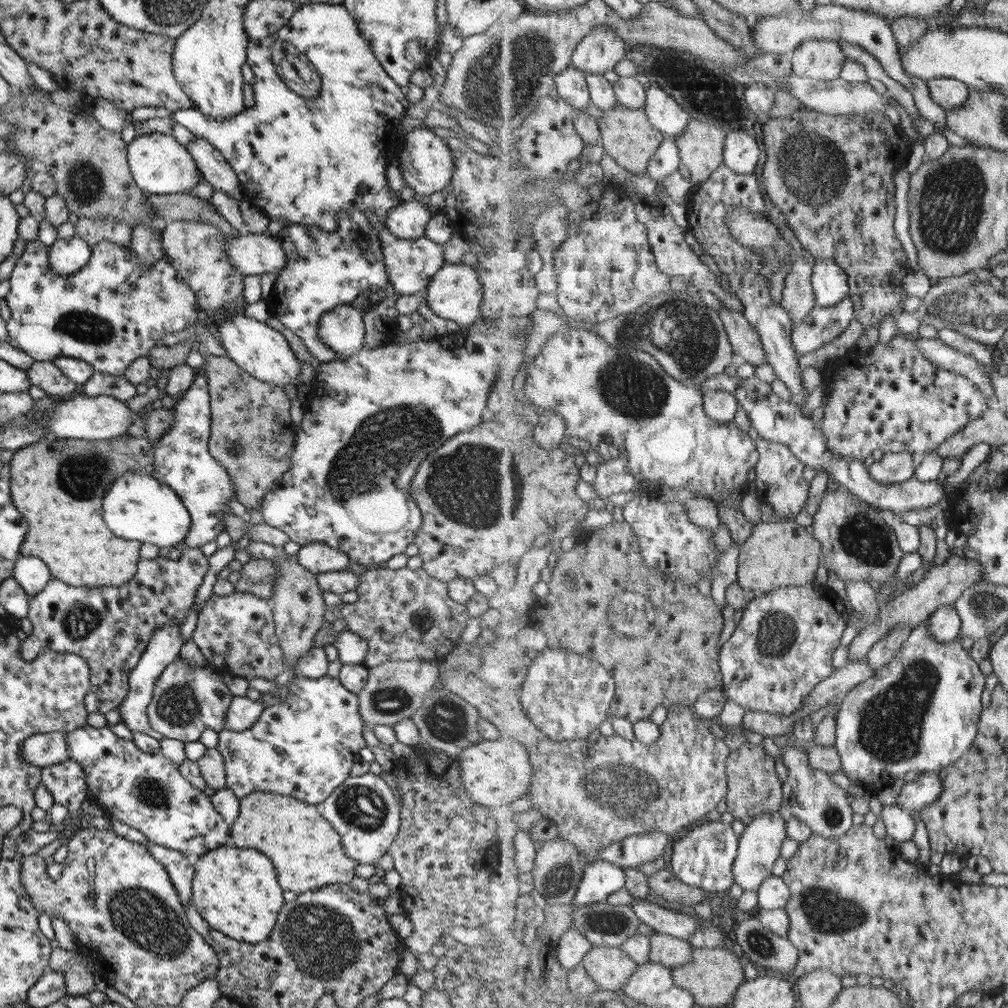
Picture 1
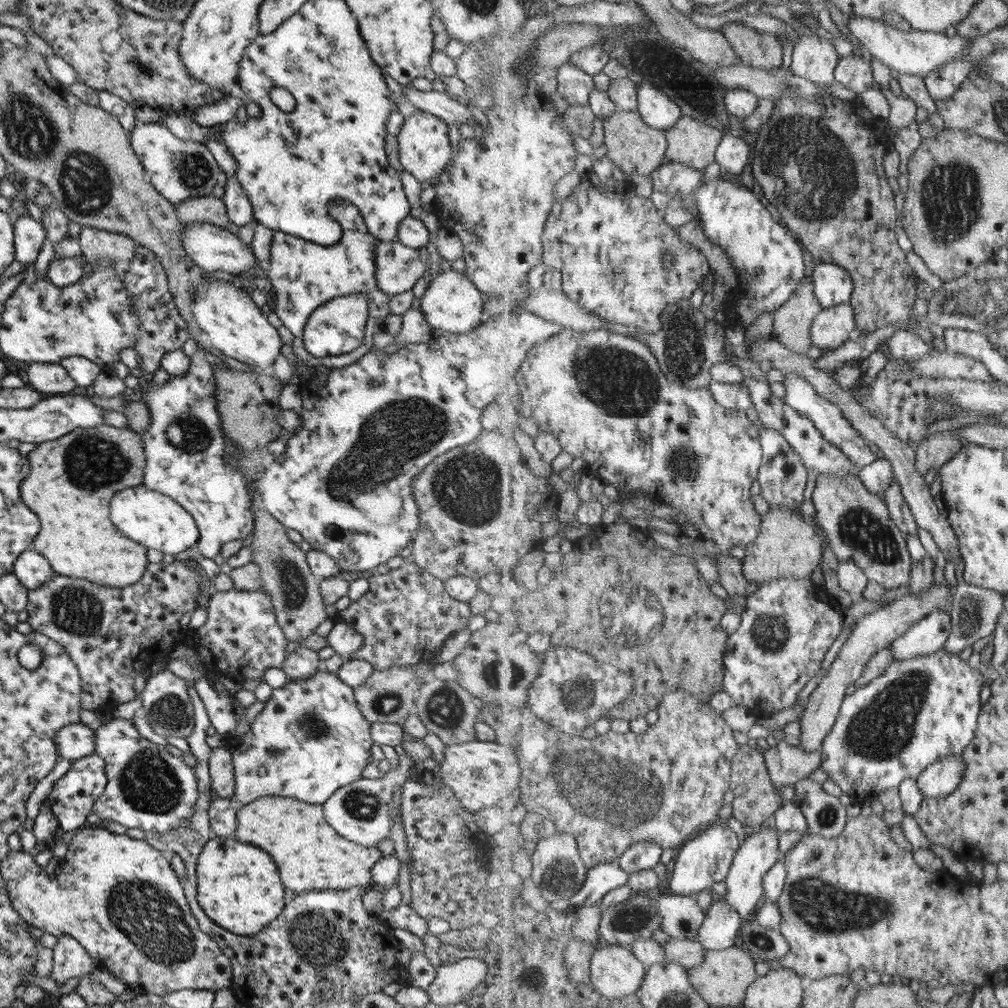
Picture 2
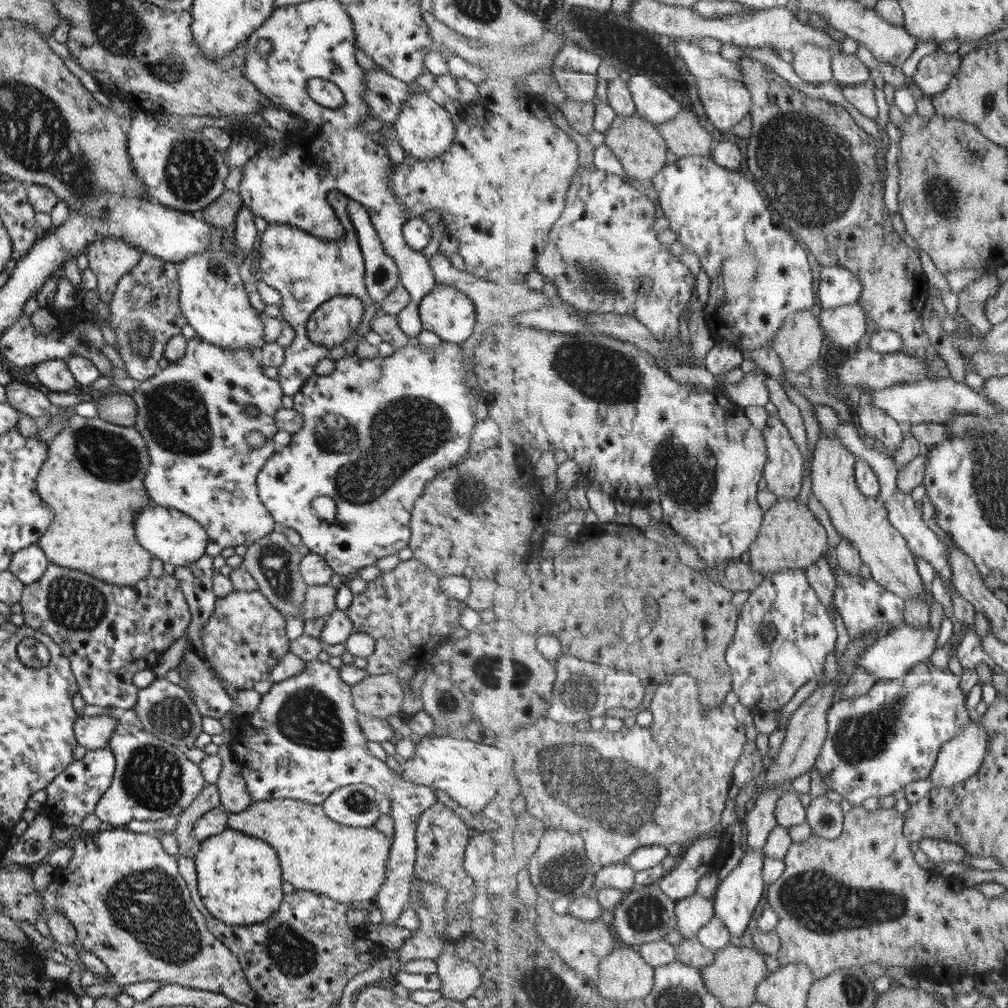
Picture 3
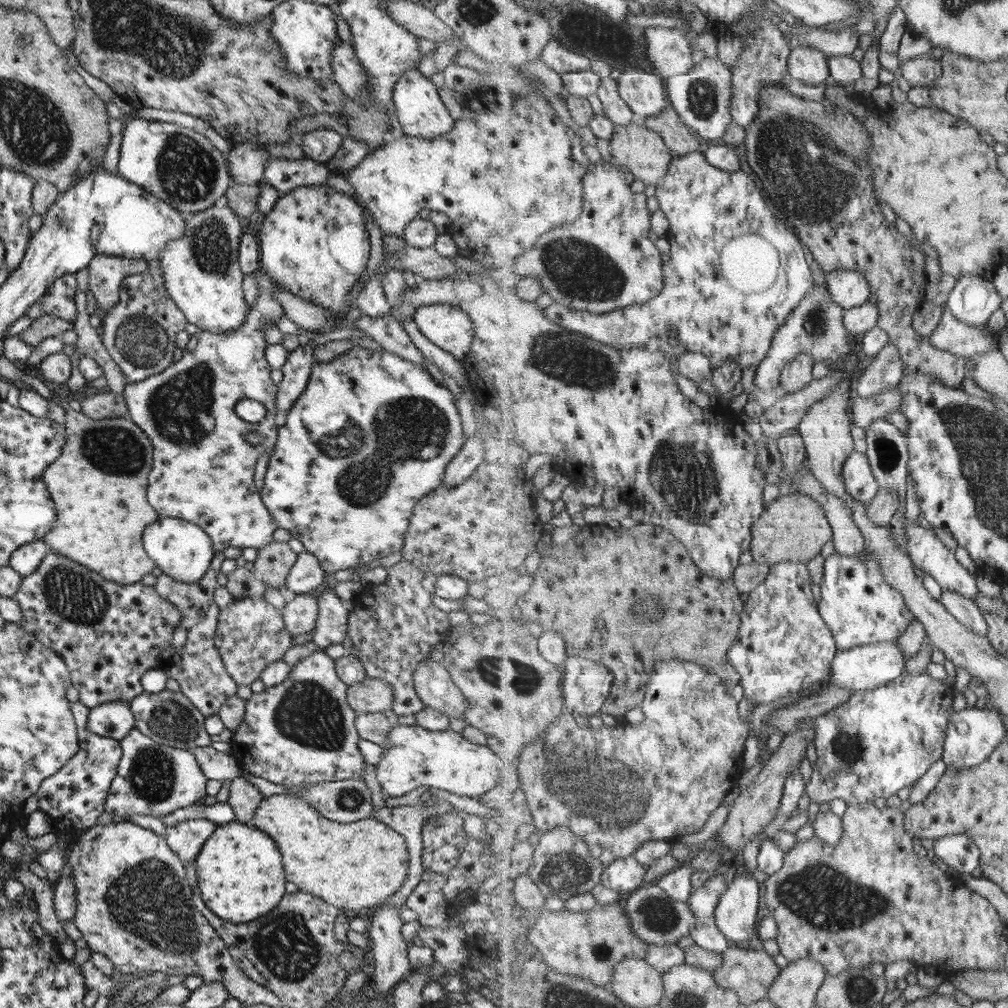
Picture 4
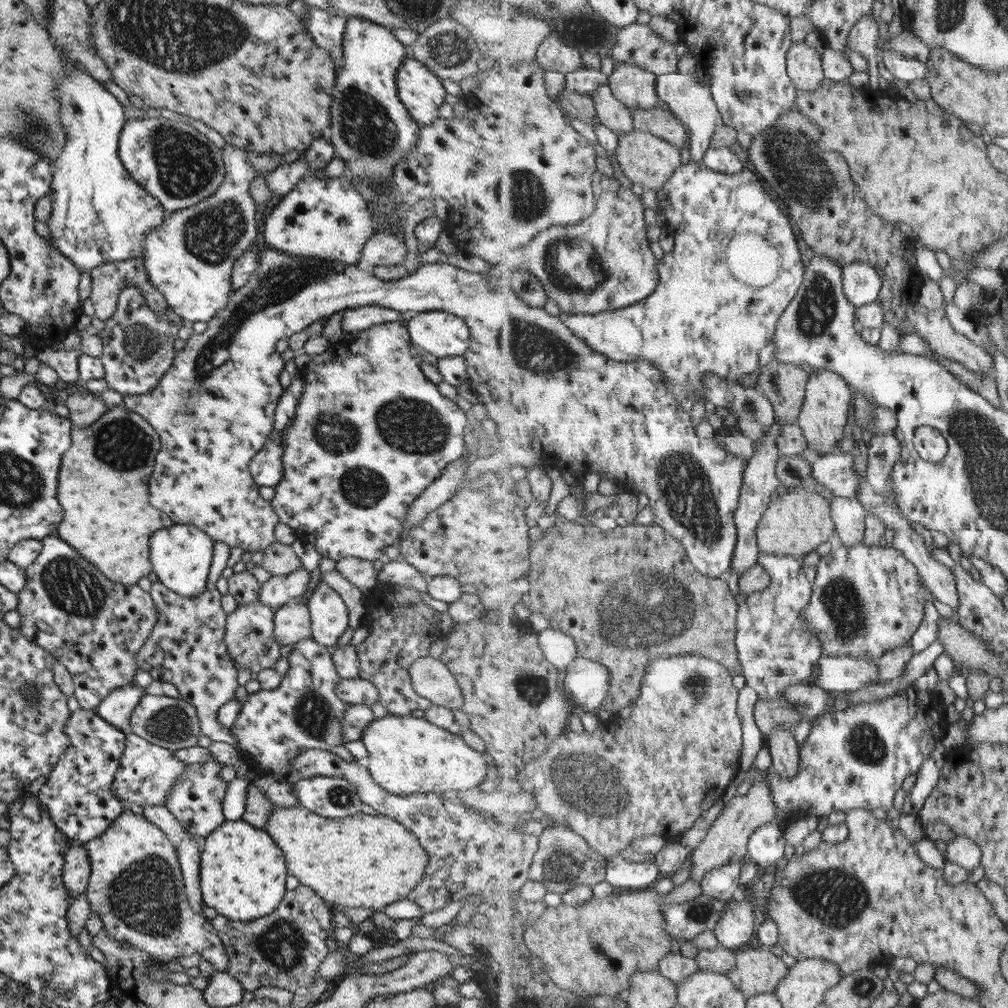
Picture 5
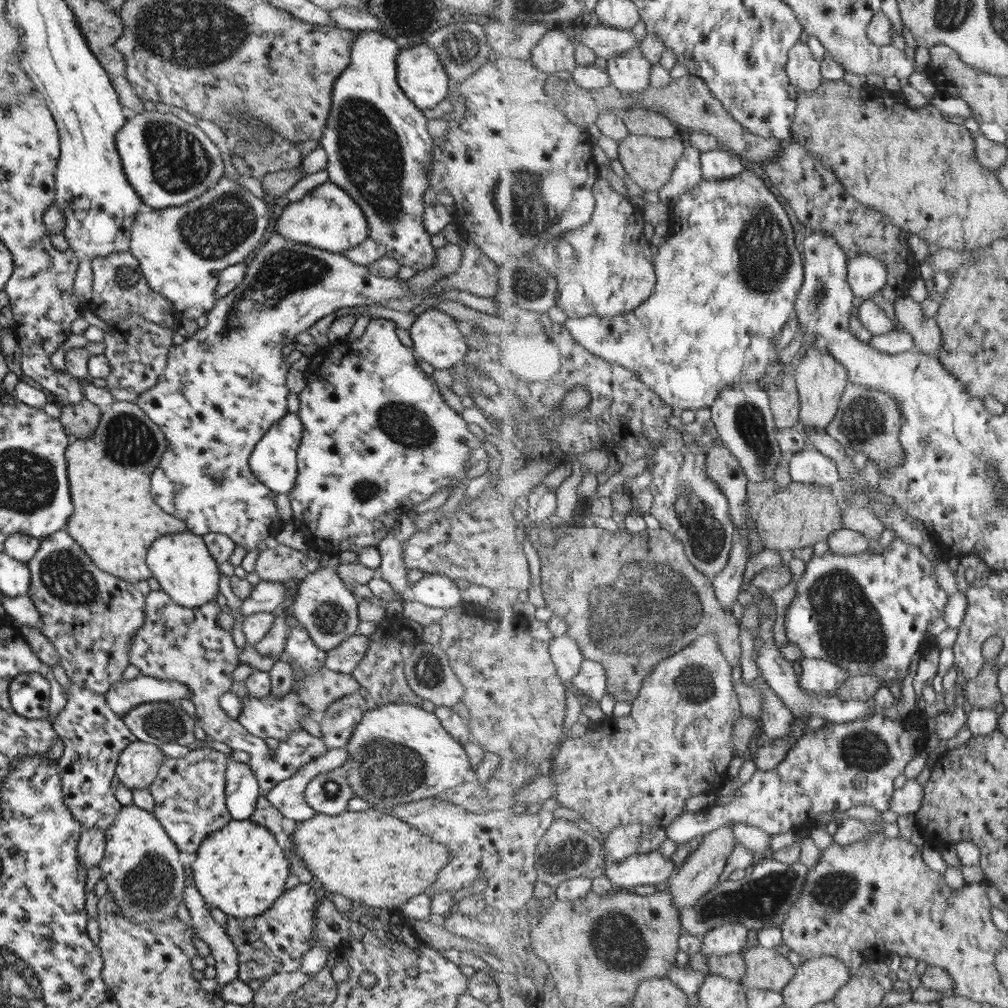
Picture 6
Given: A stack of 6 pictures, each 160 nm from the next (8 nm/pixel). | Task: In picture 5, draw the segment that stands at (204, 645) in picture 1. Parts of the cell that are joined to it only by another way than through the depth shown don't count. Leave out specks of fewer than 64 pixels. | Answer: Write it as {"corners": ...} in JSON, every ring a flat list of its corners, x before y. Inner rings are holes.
{"corners":[[259,600,238,605,233,612,226,614,223,642,237,672,247,670,254,678,259,671,272,668,280,658,280,646,273,638,273,617,274,614,269,607]]}

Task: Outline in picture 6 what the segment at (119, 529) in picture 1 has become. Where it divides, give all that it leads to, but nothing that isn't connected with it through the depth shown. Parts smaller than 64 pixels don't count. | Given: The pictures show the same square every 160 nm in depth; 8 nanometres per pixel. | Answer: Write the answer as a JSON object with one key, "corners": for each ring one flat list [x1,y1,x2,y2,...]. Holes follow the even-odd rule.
{"corners":[[187,530,160,536,149,546,145,562,160,589,179,606,196,607,215,600,220,573,217,571,217,564,211,558,202,536,189,533]]}

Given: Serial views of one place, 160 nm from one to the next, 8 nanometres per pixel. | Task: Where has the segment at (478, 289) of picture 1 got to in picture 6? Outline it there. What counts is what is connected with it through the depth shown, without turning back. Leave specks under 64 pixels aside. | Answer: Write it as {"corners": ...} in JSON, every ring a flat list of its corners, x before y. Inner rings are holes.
{"corners":[[422,309,408,330,408,336,413,343,413,354,419,355,421,360,430,364,435,370,447,369,460,364,464,354,468,352,467,341,457,329,455,320,438,309]]}

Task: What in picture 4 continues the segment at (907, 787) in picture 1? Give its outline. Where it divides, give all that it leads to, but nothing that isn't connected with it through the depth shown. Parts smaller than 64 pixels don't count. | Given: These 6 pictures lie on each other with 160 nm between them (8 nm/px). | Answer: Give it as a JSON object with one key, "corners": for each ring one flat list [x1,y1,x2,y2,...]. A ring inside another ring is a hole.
{"corners":[[965,708,951,715,946,742,944,743,944,757,948,768,965,770,983,764,995,749,1007,738,1007,725,1003,721,1002,711,997,708,977,709]]}

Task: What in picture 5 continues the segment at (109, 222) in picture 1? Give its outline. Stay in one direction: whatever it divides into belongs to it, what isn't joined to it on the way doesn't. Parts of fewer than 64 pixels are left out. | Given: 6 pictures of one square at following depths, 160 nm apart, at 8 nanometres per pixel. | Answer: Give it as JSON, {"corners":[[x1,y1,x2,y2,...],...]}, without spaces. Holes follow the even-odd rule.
{"corners":[[141,257,131,258,124,261,111,261,98,264,88,272,90,276,90,295,88,299,92,302,93,318,105,321,113,315,114,308,118,299,120,290,126,286,135,285,142,294,144,301,148,304,149,310,153,314,163,314,168,309,164,296,151,284,147,278,144,267,144,260]]}

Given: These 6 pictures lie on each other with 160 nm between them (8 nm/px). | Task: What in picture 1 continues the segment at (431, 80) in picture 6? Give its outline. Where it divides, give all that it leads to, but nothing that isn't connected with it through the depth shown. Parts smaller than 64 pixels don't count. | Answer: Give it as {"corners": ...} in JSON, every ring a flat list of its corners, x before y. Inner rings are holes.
{"corners":[[415,127,404,134,405,143,399,152,399,168,402,180,413,190,415,196,428,198,430,194,444,191,452,178,452,156,443,138,428,129]]}

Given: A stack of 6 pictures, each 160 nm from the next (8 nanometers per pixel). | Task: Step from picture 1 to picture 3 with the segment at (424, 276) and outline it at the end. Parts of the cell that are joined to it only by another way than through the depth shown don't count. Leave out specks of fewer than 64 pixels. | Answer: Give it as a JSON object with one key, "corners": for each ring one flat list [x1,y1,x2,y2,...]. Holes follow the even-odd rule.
{"corners":[[345,197,347,217,353,225,364,260,364,285,369,298,378,303,399,283,397,265,385,254,361,204]]}

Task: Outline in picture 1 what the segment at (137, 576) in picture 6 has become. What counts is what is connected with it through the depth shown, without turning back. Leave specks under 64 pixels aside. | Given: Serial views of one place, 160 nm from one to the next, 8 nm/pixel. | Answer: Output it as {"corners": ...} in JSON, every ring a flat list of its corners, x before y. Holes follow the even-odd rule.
{"corners":[[124,434,124,436,118,436,117,438,110,438,109,440,91,441,85,440,84,438,63,438,53,439,53,441,51,441,51,438,45,438,13,451,13,456,11,456,11,460,9,460,8,463,9,494,13,506,21,513,21,516,25,518,25,522,27,522,27,534,23,537,21,546,19,547,20,555,37,556,37,558,41,558,41,560,47,564,52,578,56,578,69,586,97,588,109,585,116,587,125,584,125,582,135,574,137,561,140,559,138,552,142,543,113,536,113,534,105,528,105,524,103,524,103,520,101,520,101,496,103,496,103,492,109,488,109,484,113,482,113,478,121,476,125,471,139,471,141,474,146,475,152,474,154,471,152,442,145,437,132,437,129,434]]}

